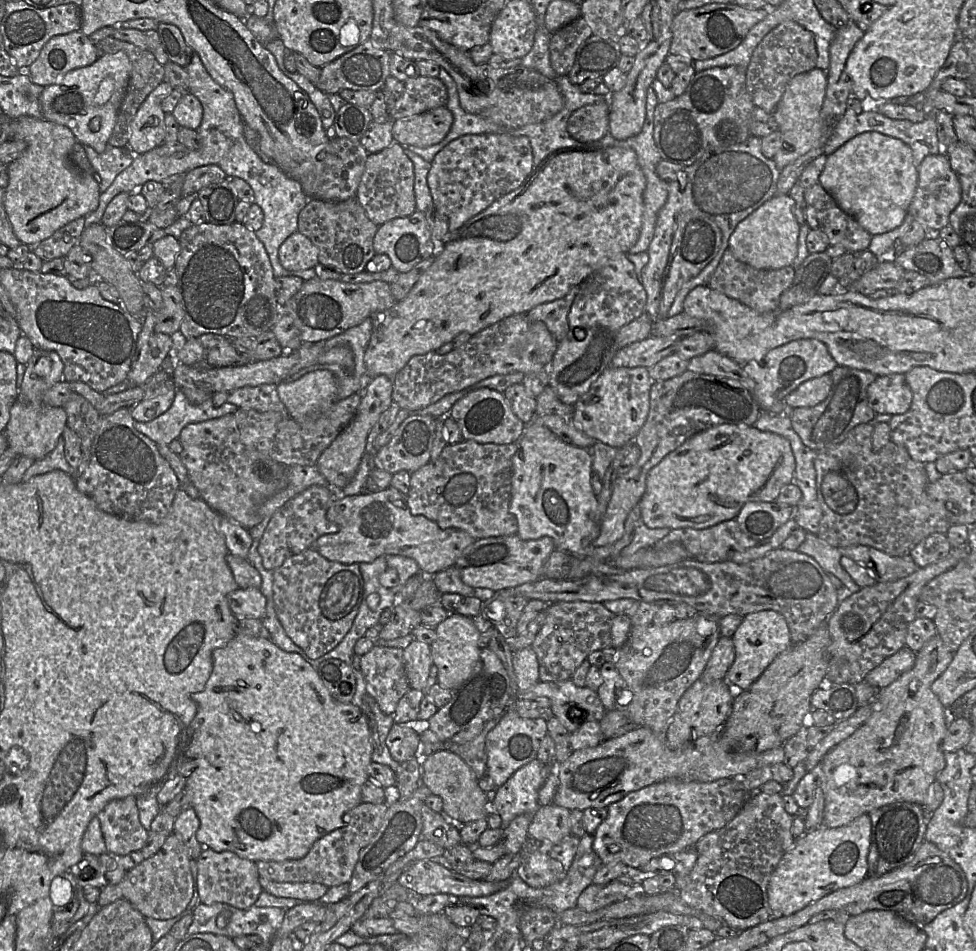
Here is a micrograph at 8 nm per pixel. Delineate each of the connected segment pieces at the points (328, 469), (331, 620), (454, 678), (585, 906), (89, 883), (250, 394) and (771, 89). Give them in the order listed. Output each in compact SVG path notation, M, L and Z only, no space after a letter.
M379 375L370 378L362 393L361 402L356 415L338 437L323 451L317 461L317 468L329 485L344 489L355 477L362 458L365 454L367 436L372 427L378 422L381 414L392 403L392 380Z
M314 549L294 555L273 571L273 600L277 617L289 638L311 659L335 648L350 630L364 594L357 563L330 561Z
M449 614L434 630L436 639L430 645L430 652L433 664L438 671L436 682L441 687L452 691L469 677L479 658L480 633L473 618L459 614Z
M629 873L607 884L591 884L578 897L576 907L590 912L644 894L637 877Z
M106 852L103 854L84 853L82 859L73 865L69 872L81 888L101 889L107 885L118 884L129 871L119 863L118 857L120 855Z
M262 384L259 386L245 386L228 393L228 403L238 408L253 409L258 412L278 412L283 417L290 417L285 405L278 396L277 385Z
M791 20L779 24L755 48L746 70L746 89L754 105L772 113L791 79L816 68L817 58L816 42L809 30Z

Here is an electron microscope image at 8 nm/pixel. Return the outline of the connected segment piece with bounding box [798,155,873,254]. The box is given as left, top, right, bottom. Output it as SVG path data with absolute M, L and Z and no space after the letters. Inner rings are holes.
M826 155L816 157L805 167L798 180L804 188L806 222L811 229L823 231L827 235L831 246L841 245L847 252L853 254L865 251L869 248L873 236L862 228L855 219L843 211L820 183L819 177L824 169L826 158Z

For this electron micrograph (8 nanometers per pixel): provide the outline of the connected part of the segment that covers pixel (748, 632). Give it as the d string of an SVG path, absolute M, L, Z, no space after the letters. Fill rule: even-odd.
M762 610L744 616L731 639L735 659L723 680L728 685L734 686L735 692L748 689L770 663L793 644L785 618L773 610Z

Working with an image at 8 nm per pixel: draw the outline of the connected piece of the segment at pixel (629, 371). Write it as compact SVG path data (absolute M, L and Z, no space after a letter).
M609 367L576 401L572 418L586 435L596 441L615 448L627 446L634 442L636 434L647 419L653 382L645 367Z

